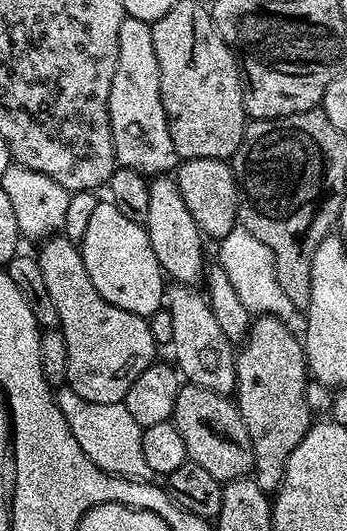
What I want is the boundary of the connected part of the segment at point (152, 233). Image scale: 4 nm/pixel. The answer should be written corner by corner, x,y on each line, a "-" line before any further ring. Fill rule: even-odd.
155,175
150,178
150,183
149,219
145,228
149,243
153,243
153,255
157,255
157,263
174,284
198,286
205,277
204,234
199,232
193,215
189,215
189,207
185,207
185,199
181,199
179,183
174,176

